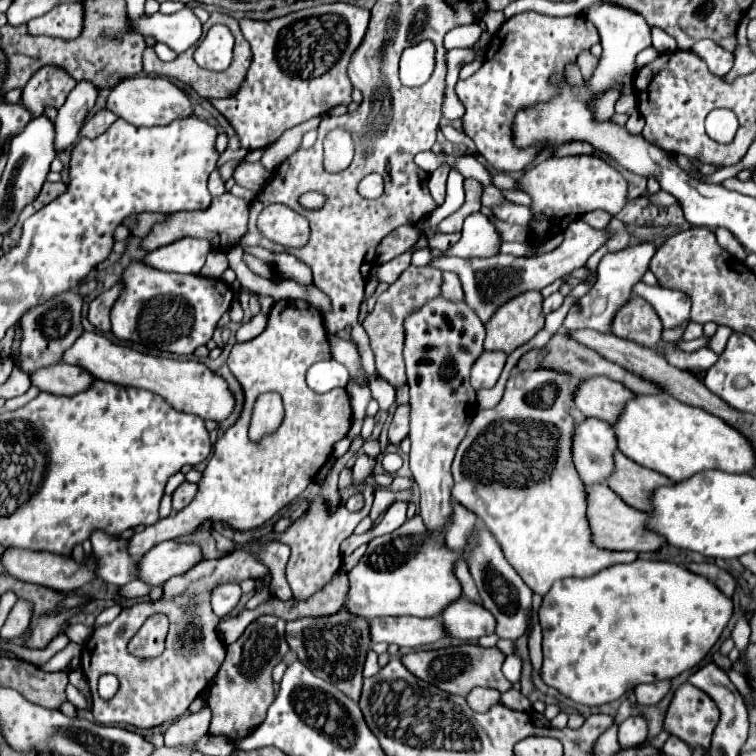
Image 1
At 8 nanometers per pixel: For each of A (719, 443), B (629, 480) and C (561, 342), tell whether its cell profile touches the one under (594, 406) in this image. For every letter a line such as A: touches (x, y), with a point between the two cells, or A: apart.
A: touches (622, 408)
B: apart
C: touches (610, 379)

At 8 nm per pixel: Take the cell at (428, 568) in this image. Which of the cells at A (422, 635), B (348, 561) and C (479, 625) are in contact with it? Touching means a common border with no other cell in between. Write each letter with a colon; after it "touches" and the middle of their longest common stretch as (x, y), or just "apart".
A: touches (403, 615)
B: touches (359, 559)
C: touches (448, 605)

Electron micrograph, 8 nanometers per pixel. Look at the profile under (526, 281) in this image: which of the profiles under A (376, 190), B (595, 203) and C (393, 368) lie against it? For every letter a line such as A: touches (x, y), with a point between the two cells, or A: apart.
A: apart
B: touches (571, 223)
C: touches (435, 267)

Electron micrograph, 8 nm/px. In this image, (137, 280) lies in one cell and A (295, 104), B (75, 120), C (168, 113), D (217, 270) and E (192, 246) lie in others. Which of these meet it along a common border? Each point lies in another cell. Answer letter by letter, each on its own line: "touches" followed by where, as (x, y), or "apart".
A: apart
B: apart
C: apart
D: touches (208, 276)
E: touches (167, 271)

